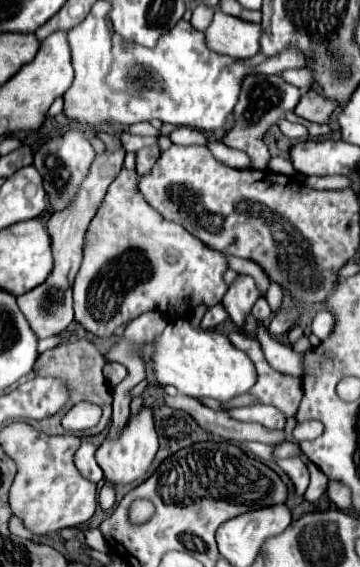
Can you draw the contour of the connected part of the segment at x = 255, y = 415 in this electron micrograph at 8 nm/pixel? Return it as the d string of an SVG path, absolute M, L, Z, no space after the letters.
M256 404L248 408L234 408L230 410L230 416L242 422L258 422L264 428L272 428L272 430L282 430L286 424L286 418L278 408L264 406L264 404Z

